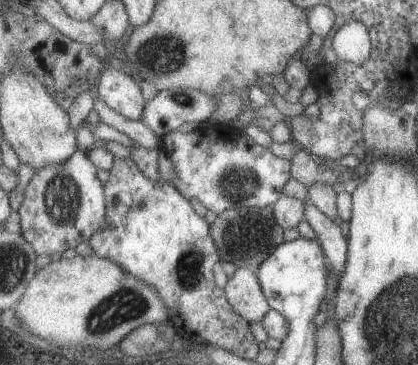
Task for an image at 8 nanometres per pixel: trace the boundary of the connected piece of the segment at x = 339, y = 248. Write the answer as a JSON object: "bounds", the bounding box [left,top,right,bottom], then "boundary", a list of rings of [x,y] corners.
{"bounds":[304,196,349,277],"boundary":[[[308,196],[304,199],[305,221],[312,227],[324,248],[326,259],[339,277],[346,269],[348,261],[349,239],[344,237],[342,229],[334,223]]]}

